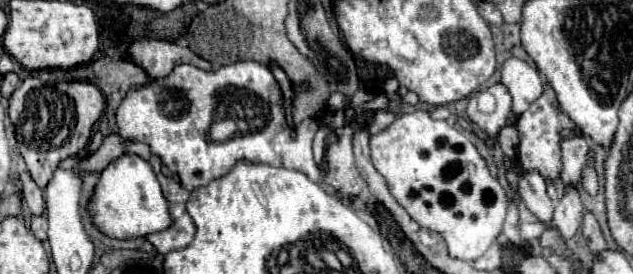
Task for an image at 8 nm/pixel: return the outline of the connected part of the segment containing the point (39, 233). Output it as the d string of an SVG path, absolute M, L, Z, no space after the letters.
M33 217L31 221L31 231L39 241L47 239L47 219L45 217Z

